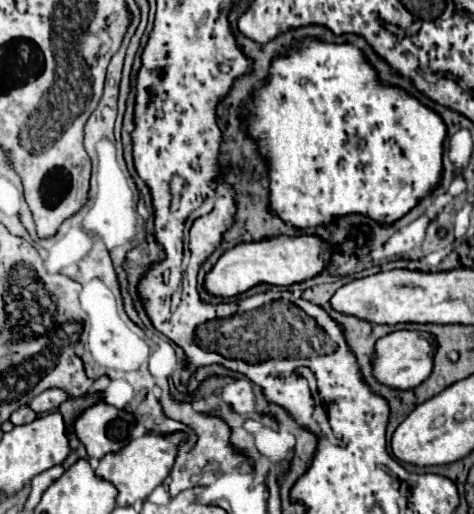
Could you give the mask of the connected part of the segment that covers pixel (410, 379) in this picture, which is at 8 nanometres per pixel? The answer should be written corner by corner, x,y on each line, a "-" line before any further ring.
396,330
396,332
390,332
386,336
382,336
378,342
376,342
376,360
374,360
374,376
392,386
392,388
414,388
418,386
420,382
424,382
430,372
432,372
432,366
434,366
434,354
436,354
436,348
434,348
434,342
432,338
426,338
426,336
420,336
418,330

